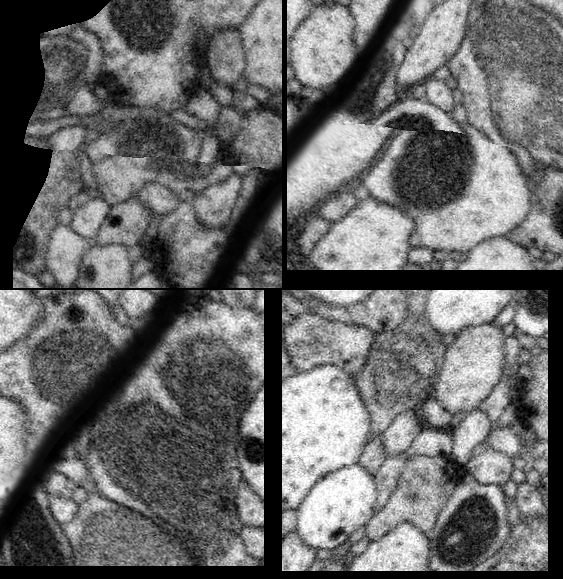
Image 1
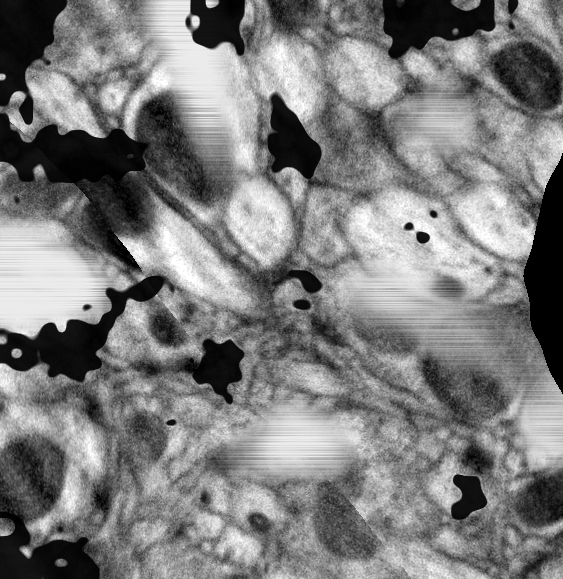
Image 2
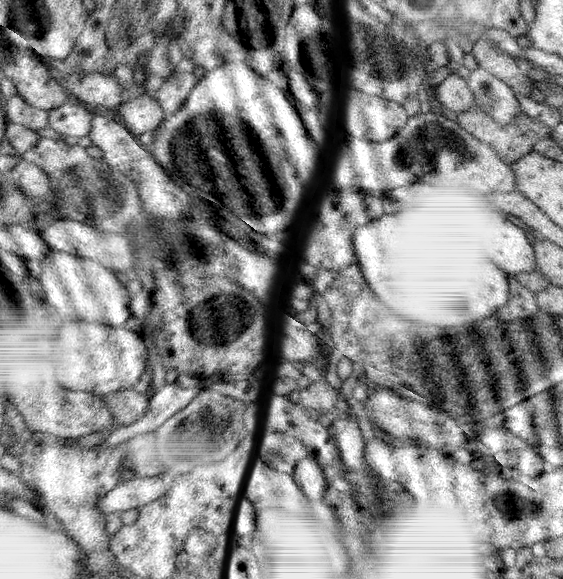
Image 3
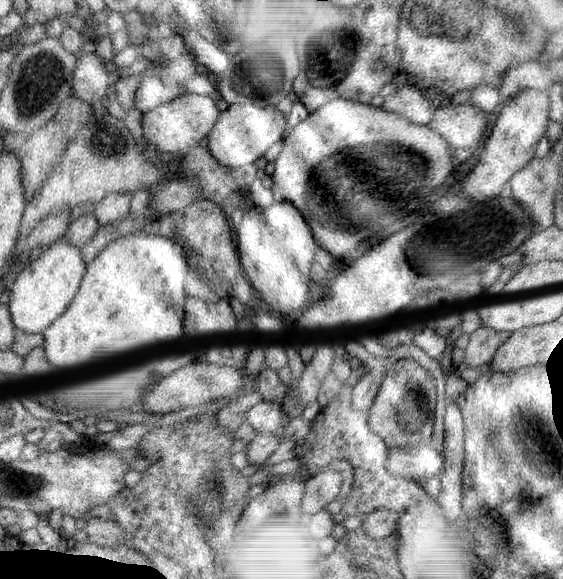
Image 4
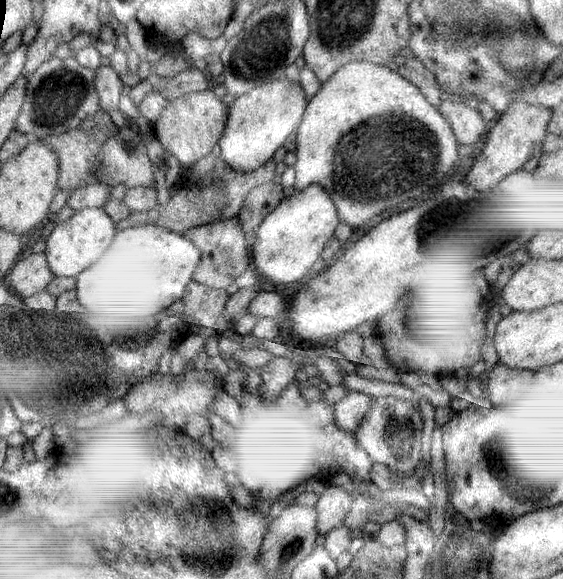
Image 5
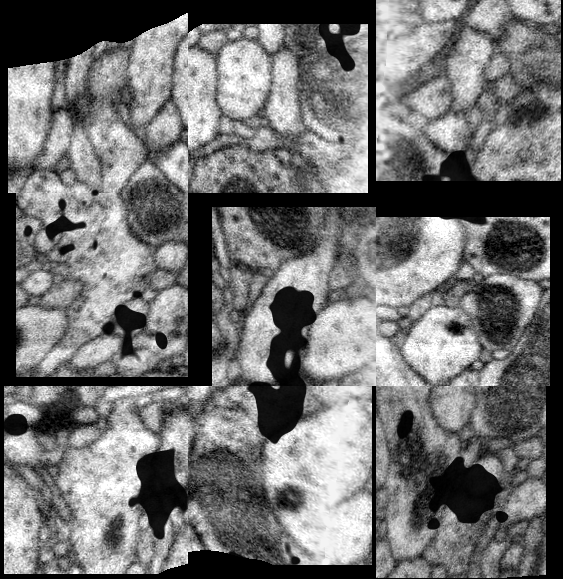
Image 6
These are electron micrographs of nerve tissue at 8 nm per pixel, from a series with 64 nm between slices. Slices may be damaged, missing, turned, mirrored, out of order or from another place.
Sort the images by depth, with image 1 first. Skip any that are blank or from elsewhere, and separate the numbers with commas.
1, 2, 5, 4, 3, 6

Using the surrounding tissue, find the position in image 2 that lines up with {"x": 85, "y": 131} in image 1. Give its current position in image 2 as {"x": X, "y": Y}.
{"x": 133, "y": 520}

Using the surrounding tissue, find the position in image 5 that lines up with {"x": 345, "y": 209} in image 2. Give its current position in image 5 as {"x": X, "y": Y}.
{"x": 201, "y": 243}

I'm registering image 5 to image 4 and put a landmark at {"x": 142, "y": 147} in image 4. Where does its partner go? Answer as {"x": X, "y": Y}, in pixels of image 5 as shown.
{"x": 158, "y": 157}

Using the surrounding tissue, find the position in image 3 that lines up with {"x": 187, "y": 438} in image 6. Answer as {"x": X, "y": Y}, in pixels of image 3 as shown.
{"x": 421, "y": 413}

